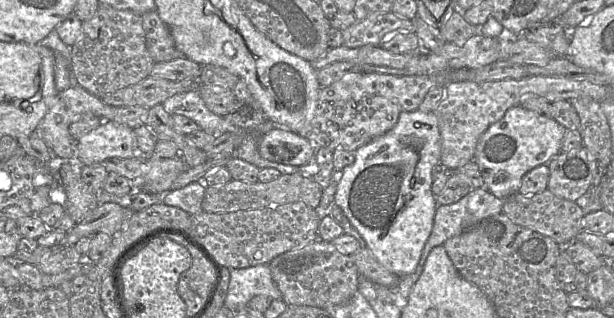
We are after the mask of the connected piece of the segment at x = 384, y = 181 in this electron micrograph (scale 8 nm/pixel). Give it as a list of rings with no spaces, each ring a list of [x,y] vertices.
[[[402,112],[391,130],[360,146],[353,164],[340,172],[334,204],[343,210],[377,261],[399,276],[416,270],[433,228],[438,203],[432,192],[432,172],[440,163],[441,149],[434,112]]]

